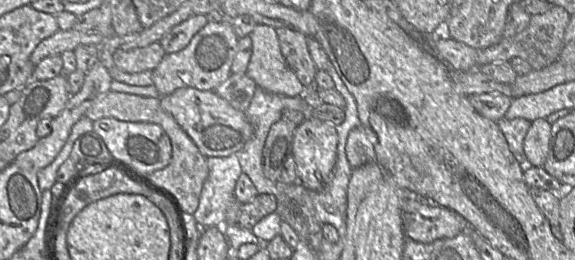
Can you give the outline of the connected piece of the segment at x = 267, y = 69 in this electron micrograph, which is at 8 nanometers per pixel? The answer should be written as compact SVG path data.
M257 24L252 33L252 54L247 75L270 93L286 97L302 96L305 86L282 55L276 29Z

